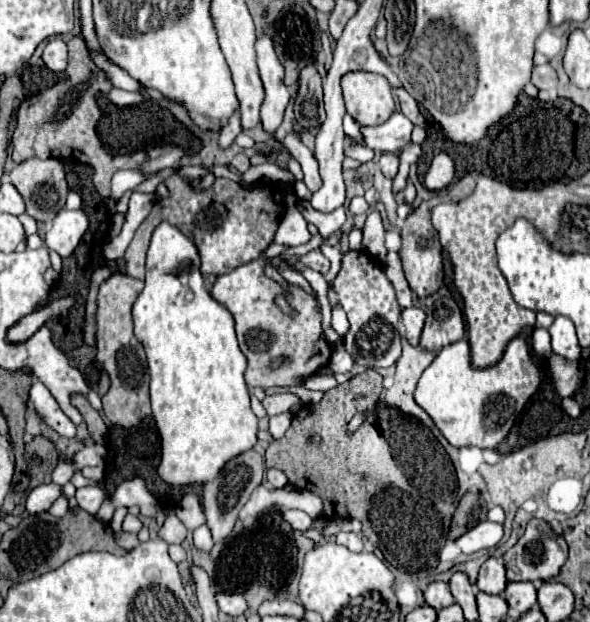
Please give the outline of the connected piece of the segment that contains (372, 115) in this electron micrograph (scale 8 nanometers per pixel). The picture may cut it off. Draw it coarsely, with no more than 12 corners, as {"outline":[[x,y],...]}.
{"outline":[[373,72],[341,78],[347,112],[363,126],[395,110],[391,84]]}

